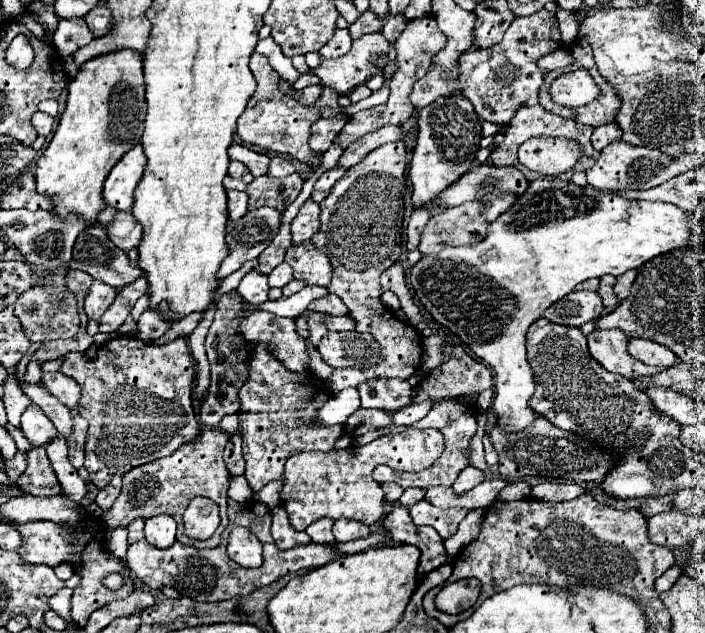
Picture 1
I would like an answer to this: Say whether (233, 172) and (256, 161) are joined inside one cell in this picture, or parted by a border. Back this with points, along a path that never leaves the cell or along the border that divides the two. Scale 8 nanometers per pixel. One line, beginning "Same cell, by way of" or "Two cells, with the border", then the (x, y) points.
Two cells, with the border (231, 160), (242, 162), (242, 164), (244, 164), (244, 166), (246, 166), (246, 168), (250, 170), (253, 178)

